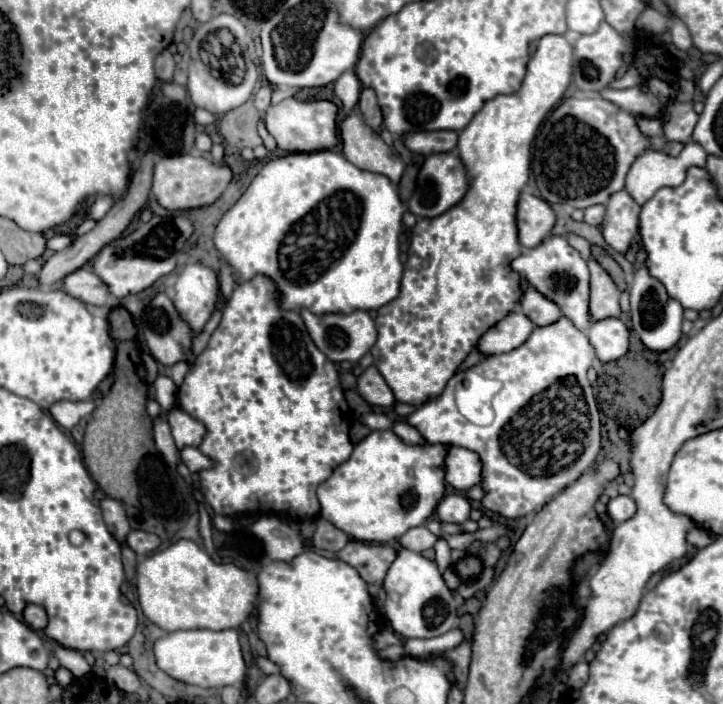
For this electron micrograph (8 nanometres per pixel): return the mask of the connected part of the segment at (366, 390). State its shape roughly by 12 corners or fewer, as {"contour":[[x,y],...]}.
{"contour":[[374,366],[358,378],[358,392],[374,406],[396,402]]}

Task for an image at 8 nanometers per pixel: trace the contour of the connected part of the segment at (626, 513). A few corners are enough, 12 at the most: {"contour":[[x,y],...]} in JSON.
{"contour":[[630,496],[608,502],[608,514],[616,524],[632,518],[636,502]]}

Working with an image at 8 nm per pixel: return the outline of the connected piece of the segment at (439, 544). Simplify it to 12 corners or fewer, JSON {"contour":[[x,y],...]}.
{"contour":[[446,540],[434,545],[435,560],[441,573],[451,564]]}

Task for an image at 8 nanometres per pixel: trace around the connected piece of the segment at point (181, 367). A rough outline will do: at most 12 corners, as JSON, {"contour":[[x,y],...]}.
{"contour":[[174,364],[170,370],[170,378],[176,386],[184,380],[188,372],[188,364]]}

